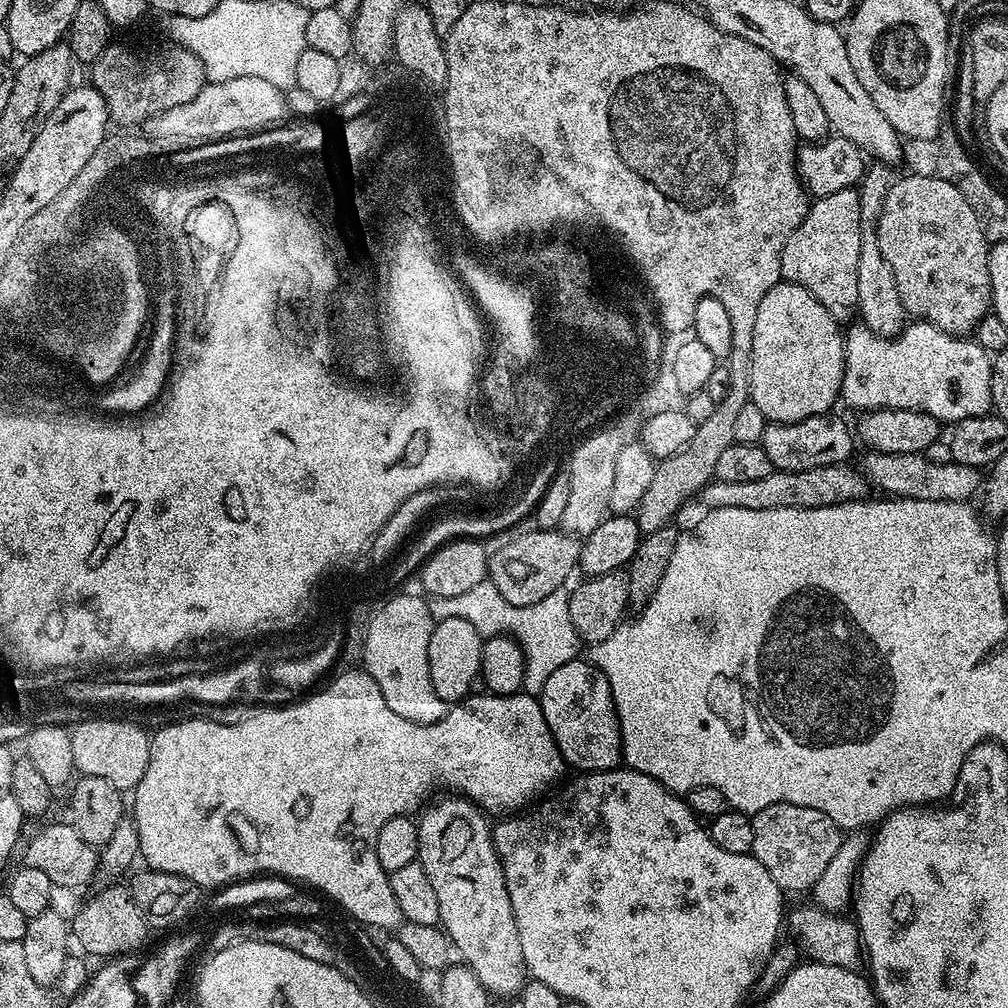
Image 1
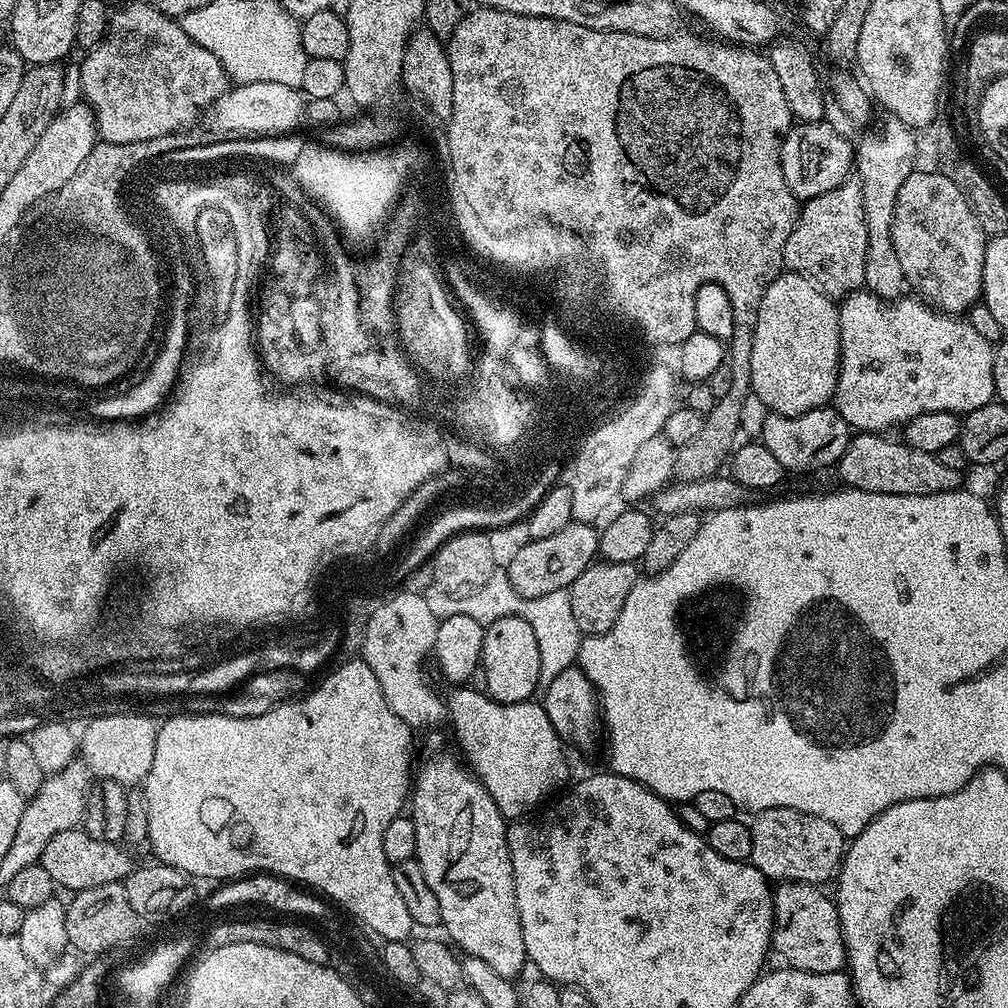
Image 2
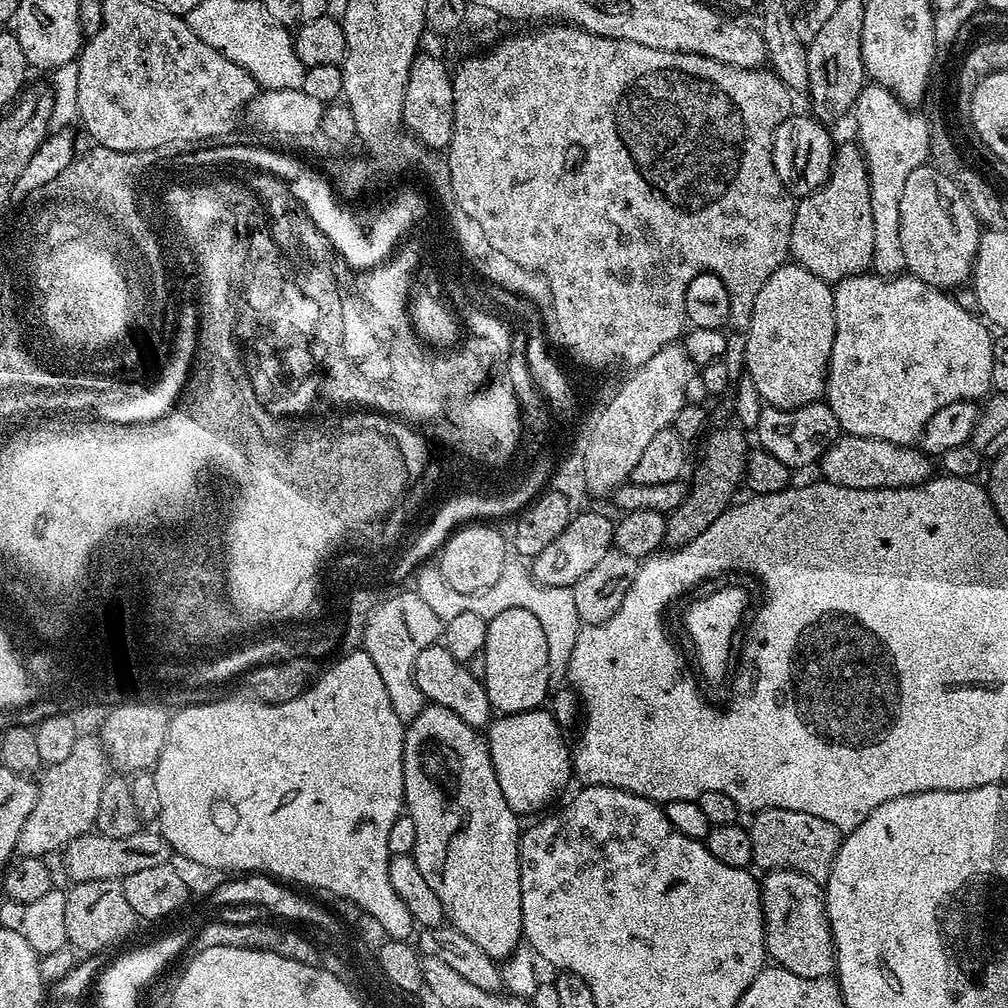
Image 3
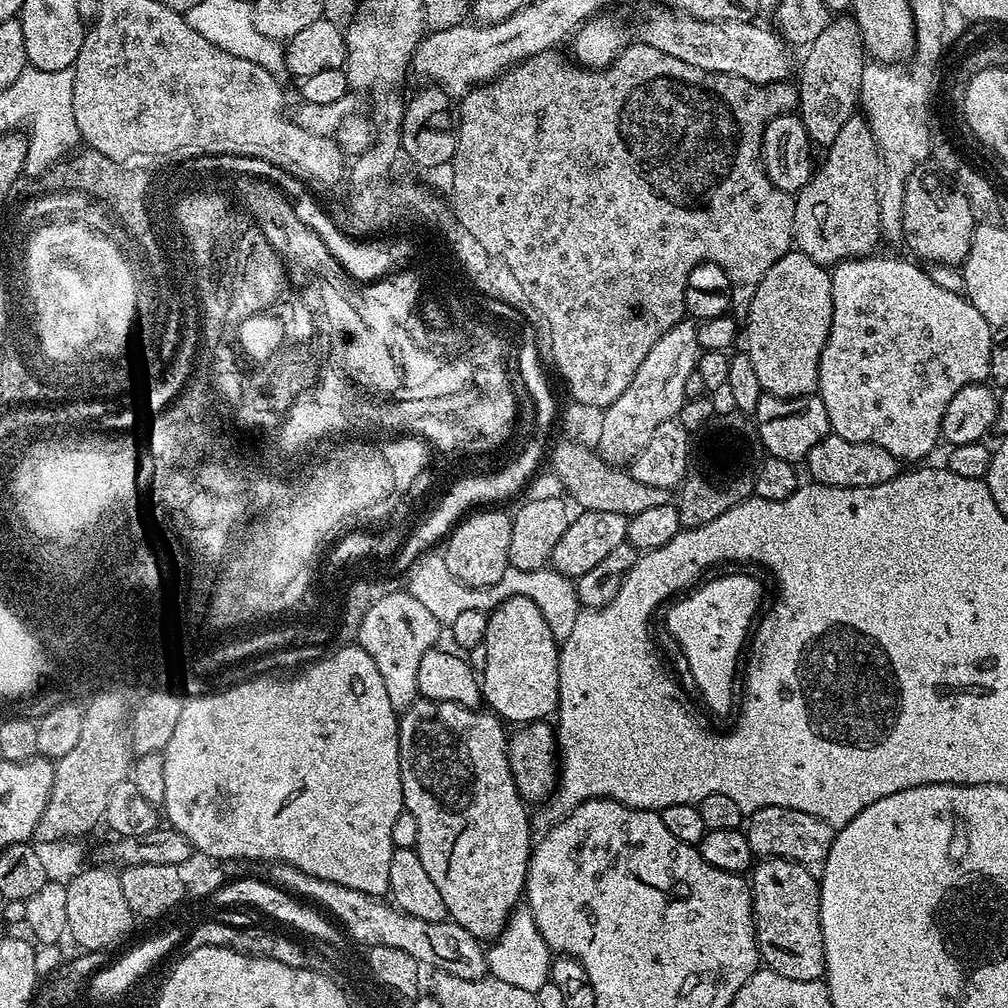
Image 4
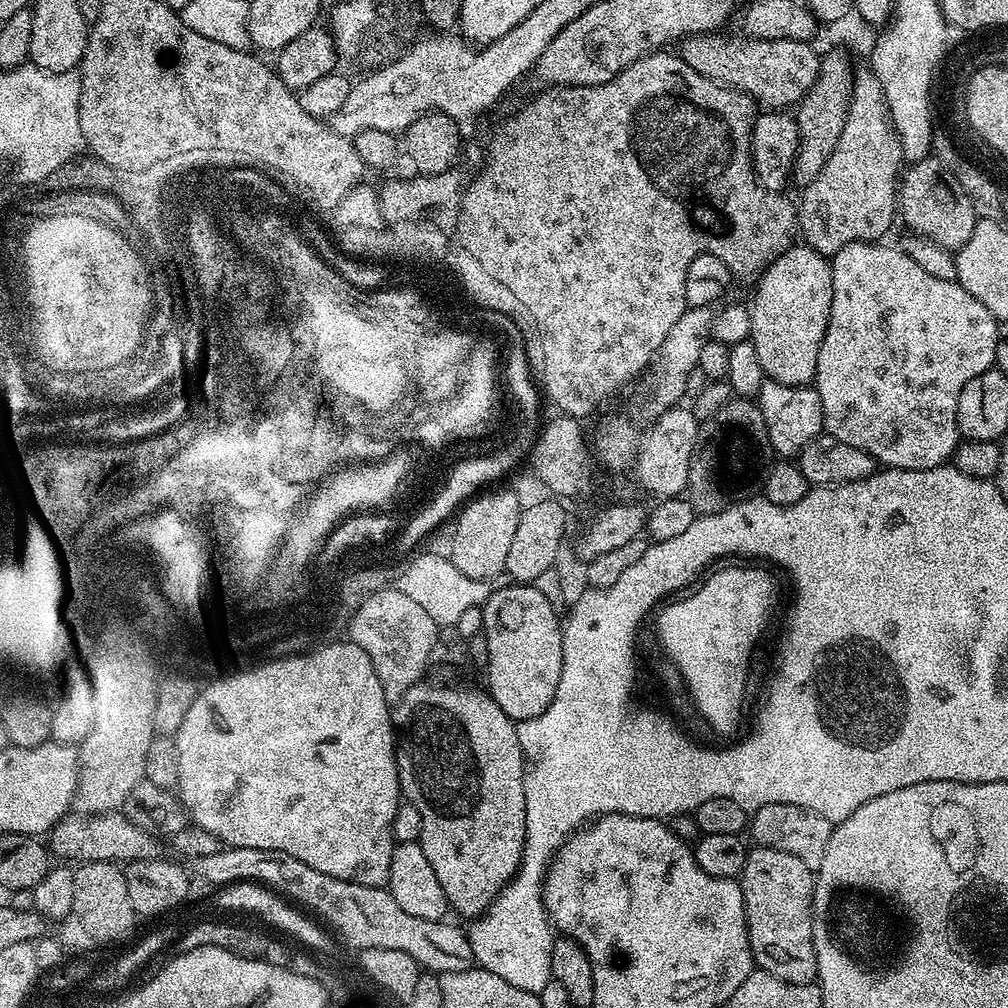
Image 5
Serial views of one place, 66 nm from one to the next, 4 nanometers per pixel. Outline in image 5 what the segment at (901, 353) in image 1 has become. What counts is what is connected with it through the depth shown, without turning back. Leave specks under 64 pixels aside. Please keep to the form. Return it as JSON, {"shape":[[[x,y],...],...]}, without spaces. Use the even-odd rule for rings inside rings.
{"shape":[[[854,242],[850,246],[842,246],[835,256],[831,257],[832,265],[832,305],[830,306],[830,322],[826,330],[826,338],[822,338],[822,350],[818,350],[818,366],[814,387],[818,398],[822,398],[822,414],[824,415],[824,432],[833,436],[838,442],[846,442],[846,446],[856,446],[866,454],[873,456],[877,465],[884,468],[904,468],[906,472],[930,472],[947,465],[952,459],[957,444],[962,437],[956,425],[958,398],[962,394],[962,386],[970,382],[978,374],[987,372],[996,362],[996,333],[998,321],[992,317],[990,310],[967,292],[955,280],[933,278],[926,274],[914,258],[910,258],[899,247],[887,248],[884,242]]]}

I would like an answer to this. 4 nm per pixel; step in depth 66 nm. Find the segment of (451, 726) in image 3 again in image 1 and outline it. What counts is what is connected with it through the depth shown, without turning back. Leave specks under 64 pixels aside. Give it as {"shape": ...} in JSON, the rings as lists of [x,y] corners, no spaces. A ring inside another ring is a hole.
{"shape":[[[448,794],[445,797],[445,800],[437,799],[429,803],[419,813],[418,863],[422,870],[426,870],[430,886],[434,886],[434,894],[438,898],[440,924],[448,934],[451,947],[460,951],[459,959],[474,970],[478,982],[482,982],[482,986],[490,994],[500,998],[515,997],[524,989],[526,969],[522,958],[522,941],[518,939],[518,922],[514,922],[514,906],[510,906],[510,894],[506,890],[502,862],[492,841],[493,825],[489,817],[472,801],[459,794]]]}

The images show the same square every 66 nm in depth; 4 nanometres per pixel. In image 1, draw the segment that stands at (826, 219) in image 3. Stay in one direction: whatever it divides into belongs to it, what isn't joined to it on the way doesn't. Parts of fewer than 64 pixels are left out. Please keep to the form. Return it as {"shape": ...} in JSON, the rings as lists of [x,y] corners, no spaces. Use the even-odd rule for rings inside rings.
{"shape":[[[847,188],[838,190],[838,194],[818,196],[811,201],[798,230],[786,238],[780,275],[787,283],[810,290],[810,294],[830,310],[837,324],[844,326],[858,312],[858,254],[861,250],[859,191]]]}

